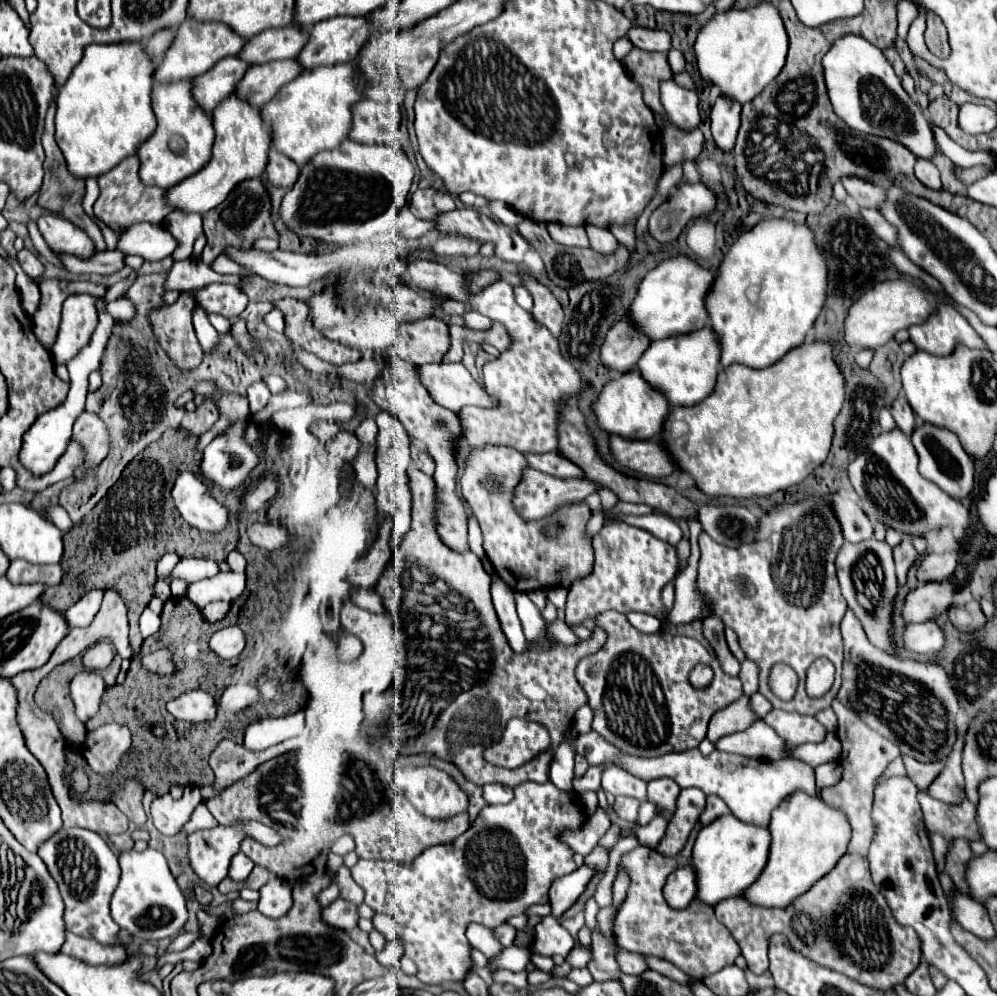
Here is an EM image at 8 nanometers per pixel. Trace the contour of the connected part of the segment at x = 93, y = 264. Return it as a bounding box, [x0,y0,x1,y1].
[60,250,126,276]

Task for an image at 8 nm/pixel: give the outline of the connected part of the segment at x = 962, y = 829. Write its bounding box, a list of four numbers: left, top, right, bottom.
[918,790,980,870]

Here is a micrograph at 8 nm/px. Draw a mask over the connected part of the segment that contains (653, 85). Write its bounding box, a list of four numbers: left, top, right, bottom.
[622,46,672,118]

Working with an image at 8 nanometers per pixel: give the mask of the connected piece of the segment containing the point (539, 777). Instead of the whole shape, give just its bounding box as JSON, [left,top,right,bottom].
[356,468,606,788]

